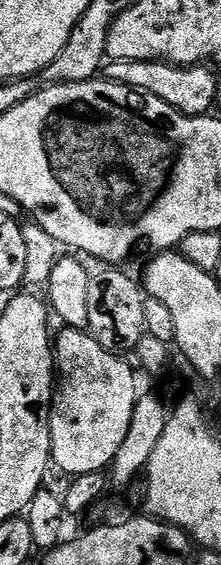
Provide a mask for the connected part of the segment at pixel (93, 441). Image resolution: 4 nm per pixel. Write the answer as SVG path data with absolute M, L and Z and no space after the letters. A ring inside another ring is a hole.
M64 327L53 340L57 381L49 412L52 465L68 477L104 471L129 432L139 397L132 368L84 329Z

